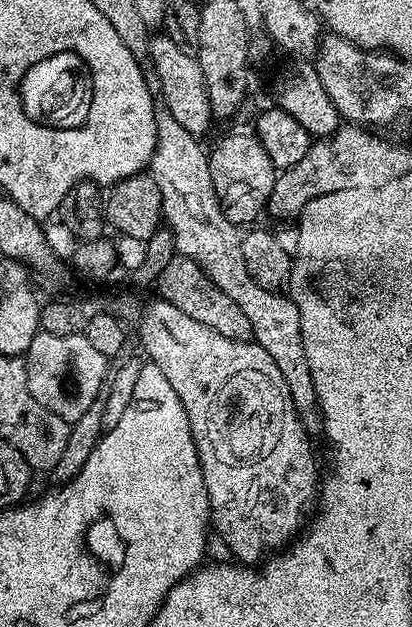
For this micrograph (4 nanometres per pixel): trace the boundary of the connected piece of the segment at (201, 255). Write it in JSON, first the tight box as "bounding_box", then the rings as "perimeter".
{"bounding_box":[150,111,321,430],"perimeter":[[[166,111],[157,112],[156,151],[150,175],[158,183],[158,191],[162,195],[163,224],[174,235],[177,254],[195,263],[219,289],[234,299],[234,303],[238,303],[238,307],[242,307],[246,319],[250,319],[252,340],[268,352],[274,363],[278,363],[278,371],[282,371],[282,379],[286,379],[286,387],[290,387],[290,399],[294,399],[294,407],[300,413],[304,428],[315,430],[315,425],[317,428],[321,420],[314,379],[304,358],[298,307],[291,296],[254,283],[246,271],[240,246],[241,230],[230,223],[220,210],[220,200],[210,179],[209,154],[200,144],[194,134],[180,126],[174,115]]]}

